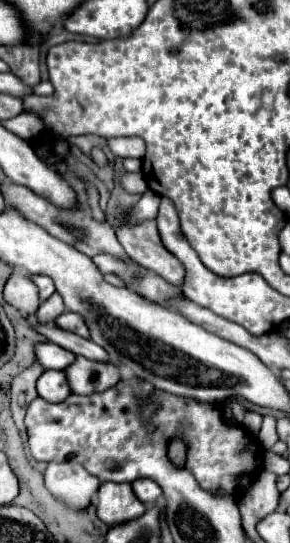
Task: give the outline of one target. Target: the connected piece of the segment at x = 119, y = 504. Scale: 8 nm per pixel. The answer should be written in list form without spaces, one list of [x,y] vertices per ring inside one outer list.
[[[103,483],[99,487],[97,517],[105,525],[121,525],[145,513],[145,505],[135,497],[129,483]]]

